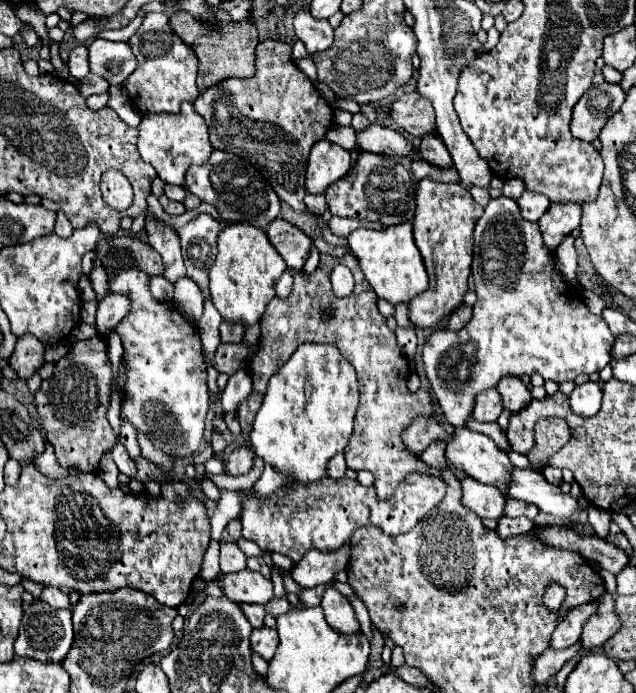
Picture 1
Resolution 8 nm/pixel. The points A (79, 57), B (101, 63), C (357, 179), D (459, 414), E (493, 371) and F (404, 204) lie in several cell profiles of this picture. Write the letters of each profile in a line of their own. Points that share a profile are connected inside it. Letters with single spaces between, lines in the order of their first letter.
A
B
C F
D E

